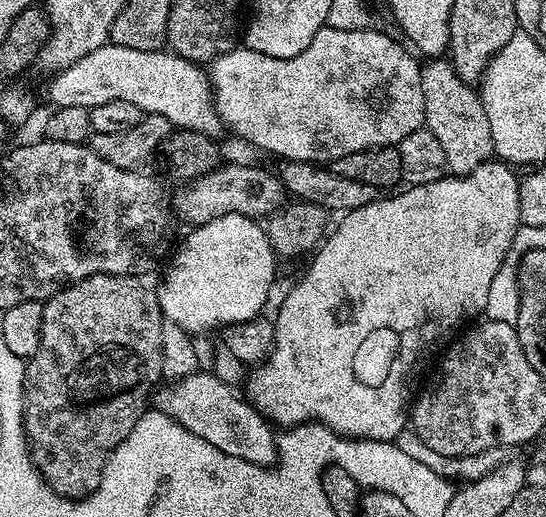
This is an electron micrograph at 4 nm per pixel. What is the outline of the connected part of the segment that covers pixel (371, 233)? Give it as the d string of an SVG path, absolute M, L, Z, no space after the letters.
M492 158L479 164L477 170L473 170L467 176L447 174L443 179L428 184L407 186L402 189L404 192L396 191L394 194L384 195L380 199L369 202L369 206L361 206L357 210L346 213L340 219L343 221L336 228L334 225L328 231L321 247L310 257L312 260L307 273L288 290L279 313L273 316L275 341L271 351L268 352L267 359L263 363L254 365L250 369L251 377L247 380L245 396L251 401L251 405L266 416L272 425L282 426L284 429L292 428L296 424L318 421L342 436L361 440L394 441L397 437L395 435L403 427L406 429L409 424L407 391L411 388L411 375L414 374L415 368L421 367L426 362L427 356L434 354L435 344L446 345L464 325L486 313L489 288L497 275L497 270L501 268L508 248L511 247L513 236L521 225L519 197L521 180L519 176L515 177L515 172L516 169L511 164Z

